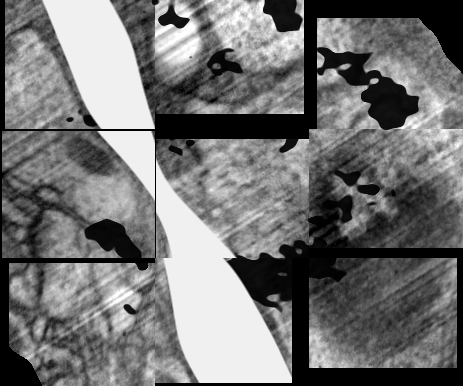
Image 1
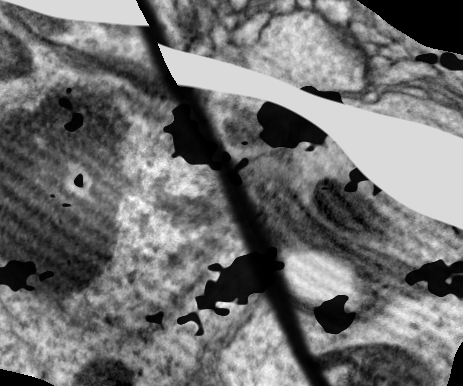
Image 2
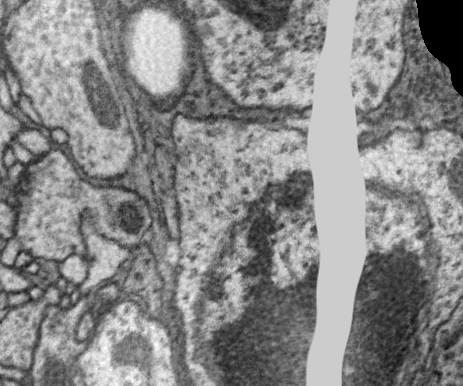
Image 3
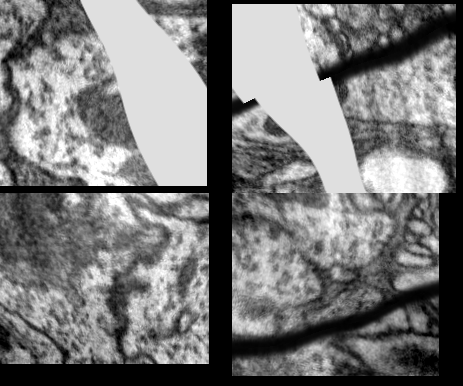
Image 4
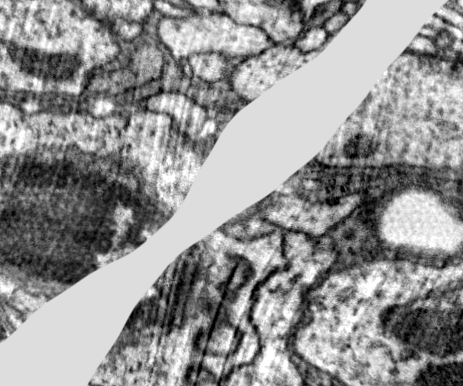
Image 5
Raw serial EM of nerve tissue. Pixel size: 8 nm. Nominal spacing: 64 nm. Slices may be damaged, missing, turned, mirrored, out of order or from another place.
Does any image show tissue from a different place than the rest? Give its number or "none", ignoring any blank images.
none

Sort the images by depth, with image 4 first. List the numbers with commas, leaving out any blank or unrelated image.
4, 5, 1, 3, 2

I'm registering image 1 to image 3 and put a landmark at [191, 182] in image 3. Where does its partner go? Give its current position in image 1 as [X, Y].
[227, 190]

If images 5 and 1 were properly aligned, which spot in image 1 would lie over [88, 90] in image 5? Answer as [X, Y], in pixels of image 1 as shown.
[175, 360]

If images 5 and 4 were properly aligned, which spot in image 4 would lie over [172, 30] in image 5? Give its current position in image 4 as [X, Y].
[395, 272]

